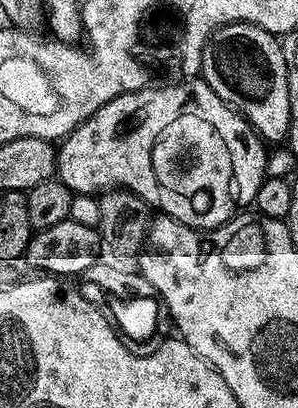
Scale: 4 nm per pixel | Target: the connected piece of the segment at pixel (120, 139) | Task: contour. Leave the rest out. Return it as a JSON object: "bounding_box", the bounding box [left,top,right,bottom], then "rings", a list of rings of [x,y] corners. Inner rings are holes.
{"bounding_box":[56,80,268,230],"rings":[[[178,80],[173,84],[154,84],[149,88],[143,88],[133,92],[116,95],[113,100],[106,102],[91,118],[74,129],[73,132],[61,139],[56,150],[56,178],[68,187],[70,193],[93,194],[107,190],[117,190],[125,188],[140,196],[146,201],[147,206],[155,211],[161,212],[165,217],[175,218],[178,222],[183,222],[185,226],[192,226],[196,230],[214,230],[218,226],[224,225],[239,213],[238,206],[250,206],[254,201],[256,192],[260,184],[268,176],[266,170],[266,149],[267,143],[258,135],[258,131],[216,92],[207,82],[201,80]]]}

